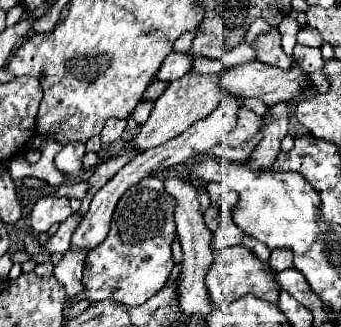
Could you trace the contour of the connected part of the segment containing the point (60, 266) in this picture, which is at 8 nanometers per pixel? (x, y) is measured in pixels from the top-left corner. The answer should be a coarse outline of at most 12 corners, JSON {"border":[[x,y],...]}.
{"border":[[69,249],[53,269],[67,297],[83,291],[87,249]]}

